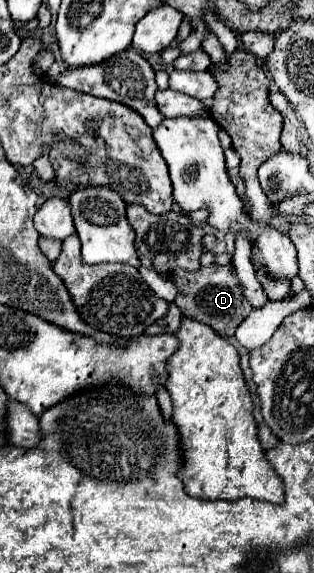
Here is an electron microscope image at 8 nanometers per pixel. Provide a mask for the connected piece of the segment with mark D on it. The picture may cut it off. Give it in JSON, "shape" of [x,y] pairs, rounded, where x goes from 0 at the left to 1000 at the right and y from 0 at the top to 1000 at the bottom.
{"shape":[[[739,459],[643,466],[618,476],[586,473],[586,469],[561,469],[554,476],[541,476],[541,487],[567,501],[567,515],[561,515],[554,529],[567,532],[580,550],[669,567],[707,588],[745,588],[771,557],[809,539],[796,532],[796,525],[777,518],[777,504],[758,490],[758,480],[752,480]]]}

